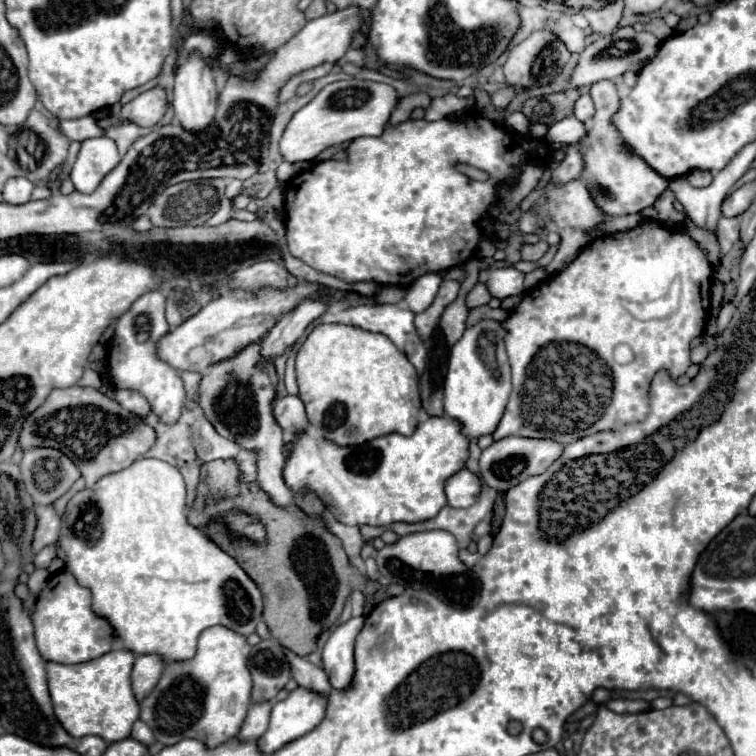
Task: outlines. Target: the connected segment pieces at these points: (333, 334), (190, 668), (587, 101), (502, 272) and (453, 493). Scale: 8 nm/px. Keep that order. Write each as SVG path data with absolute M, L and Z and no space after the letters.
M317 325L297 353L297 383L299 397L303 395L307 409L309 425L337 445L361 445L373 437L389 433L411 435L419 425L419 375L407 361L405 353L401 353L381 333L369 333L349 325Z
M209 627L199 637L193 661L169 663L147 699L141 701L141 721L151 727L163 745L179 743L183 737L197 737L209 749L237 737L251 705L251 677L247 669L249 643L239 633Z
M581 95L577 105L575 105L575 117L579 121L587 121L587 119L593 117L593 113L595 113L595 105L593 105L591 97L589 95Z
M507 267L507 269L481 269L479 273L479 283L487 287L491 297L495 299L505 299L511 295L523 295L525 285L523 285L523 273Z
M461 469L455 475L451 475L445 483L445 495L449 507L469 507L477 501L477 495L481 491L481 481L477 475L473 475L469 469Z

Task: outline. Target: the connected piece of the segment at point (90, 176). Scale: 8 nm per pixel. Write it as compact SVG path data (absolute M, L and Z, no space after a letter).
M107 137L85 139L81 143L81 151L71 169L69 179L73 181L79 193L93 193L103 181L103 177L109 171L113 171L119 161L121 155L117 153L117 147L111 139Z

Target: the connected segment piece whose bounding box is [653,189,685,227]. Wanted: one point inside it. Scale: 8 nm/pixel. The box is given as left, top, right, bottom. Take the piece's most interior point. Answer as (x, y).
(664, 205)

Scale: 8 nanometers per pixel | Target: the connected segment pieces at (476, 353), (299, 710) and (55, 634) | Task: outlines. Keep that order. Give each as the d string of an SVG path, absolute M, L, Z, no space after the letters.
M479 321L465 329L461 341L453 345L445 377L445 415L461 425L467 439L491 435L507 407L511 395L511 369L503 343L505 331L499 321Z
M297 687L287 695L287 699L271 707L271 721L263 737L259 737L257 747L263 755L273 755L287 743L313 731L325 717L327 699Z
M59 571L59 573L51 575L49 585L41 593L41 597L37 599L35 611L31 613L31 621L33 621L33 627L35 627L35 641L39 639L39 653L45 661L85 663L85 661L97 659L97 657L101 657L101 655L105 655L105 653L109 653L117 647L117 637L115 637L113 629L109 627L109 623L105 619L93 615L93 611L91 611L91 593L89 593L89 589L81 587L69 571Z

